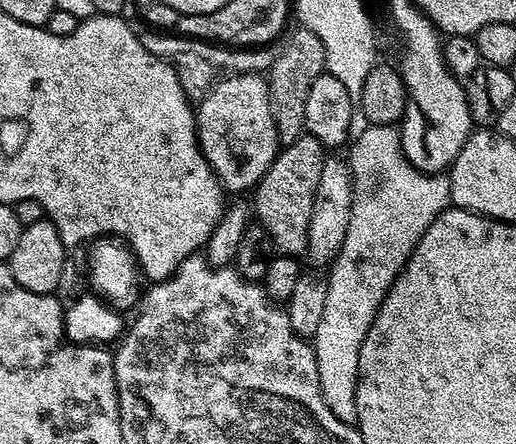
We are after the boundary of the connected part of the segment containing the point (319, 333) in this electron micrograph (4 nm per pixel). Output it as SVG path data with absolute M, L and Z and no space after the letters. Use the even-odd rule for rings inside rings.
M367 124L359 130L357 135L351 142L353 145L350 151L348 150L350 172L354 177L348 230L345 233L340 253L331 263L328 271L324 311L312 338L324 399L336 417L351 425L355 424L358 419L355 393L358 384L360 346L363 344L364 337L371 328L372 321L375 320L375 315L384 297L390 291L395 277L406 266L420 237L424 235L432 221L451 206L449 176L442 173L428 175L408 162L402 149L401 130L395 124Z

